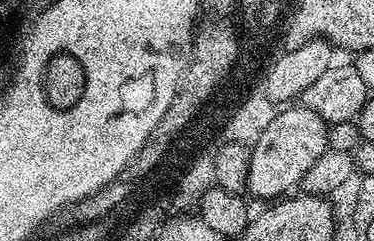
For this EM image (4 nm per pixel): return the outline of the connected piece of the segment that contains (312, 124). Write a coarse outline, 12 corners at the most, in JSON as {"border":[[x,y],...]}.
{"border":[[278,111],[251,151],[249,196],[282,199],[327,151],[323,117]]}

